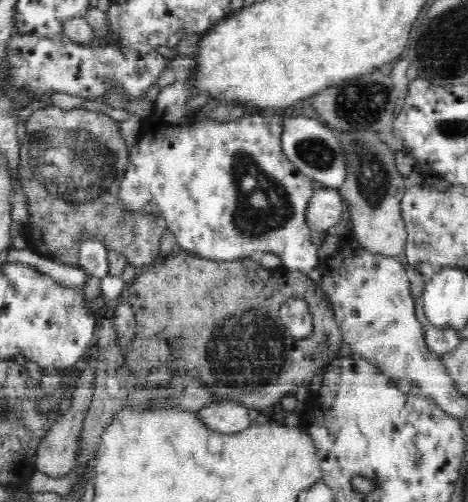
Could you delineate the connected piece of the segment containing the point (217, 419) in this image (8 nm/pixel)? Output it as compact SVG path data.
M235 401L211 403L198 410L200 420L215 432L236 433L249 428L249 412L245 405Z

